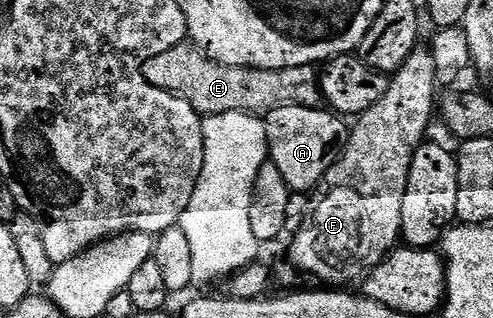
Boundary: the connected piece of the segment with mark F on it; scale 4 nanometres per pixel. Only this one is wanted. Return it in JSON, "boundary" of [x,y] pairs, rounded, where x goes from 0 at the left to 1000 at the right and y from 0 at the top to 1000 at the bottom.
{"boundary":[[[842,154],[842,160],[834,167],[830,179],[824,182],[824,189],[819,192],[819,204],[811,204],[811,217],[807,223],[797,226],[797,233],[789,239],[791,264],[787,267],[787,280],[779,292],[779,305],[771,305],[771,318],[763,318],[763,330],[755,330],[755,343],[746,343],[734,362],[724,365],[720,387],[726,387],[726,390],[722,390],[720,399],[716,390],[716,396],[708,403],[708,412],[702,431],[702,456],[700,462],[694,465],[694,491],[682,509],[677,509],[677,516],[673,519],[673,531],[665,531],[665,544],[657,544],[657,557],[653,560],[653,566],[647,569],[645,585],[637,591],[633,610],[627,616],[627,626],[625,626],[625,648],[621,654],[621,679],[617,682],[617,695],[609,708],[609,720],[604,726],[594,730],[590,752],[596,752],[596,755],[592,755],[588,764],[588,814],[592,824],[596,824],[598,846],[604,852],[615,852],[615,858],[621,865],[639,865],[639,871],[645,874],[649,887],[653,887],[647,893],[659,896],[663,906],[694,909],[694,906],[700,906],[704,896],[714,896],[706,890],[720,887],[718,893],[724,893],[728,881],[732,881],[738,868],[742,868],[744,858],[753,852],[763,833],[771,833],[771,821],[779,821],[779,808],[783,802],[789,802],[791,792],[797,789],[801,777],[809,774],[811,755],[815,752],[815,673],[819,670],[819,594],[828,582],[828,531],[836,519],[836,494],[844,481],[844,469],[848,462],[854,462],[860,440],[866,434],[864,409],[868,409],[872,399],[872,371],[876,371],[878,362],[882,371],[884,302],[890,296],[890,286],[892,286],[892,277],[884,255],[882,208],[878,201],[878,167],[872,154],[860,154],[860,160],[856,157],[858,154]]]}

